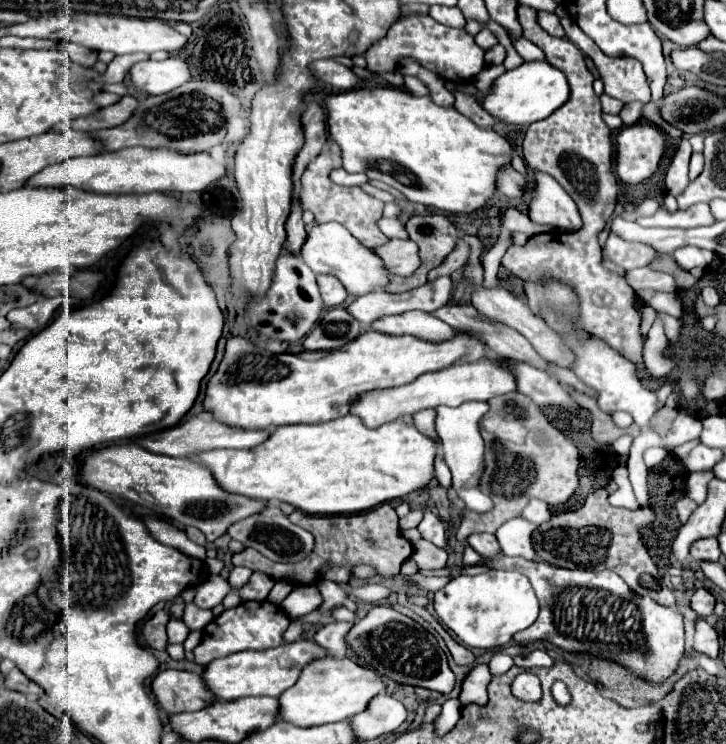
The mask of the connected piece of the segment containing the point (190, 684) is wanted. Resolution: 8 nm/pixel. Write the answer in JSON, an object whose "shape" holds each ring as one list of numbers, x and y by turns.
{"shape":[[162,670,156,672,150,684,150,692,156,704,168,714,194,712,212,704,212,694,194,672]]}

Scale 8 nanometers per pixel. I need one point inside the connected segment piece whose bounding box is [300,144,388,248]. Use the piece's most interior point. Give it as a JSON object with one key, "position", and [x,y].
{"position":[354,209]}

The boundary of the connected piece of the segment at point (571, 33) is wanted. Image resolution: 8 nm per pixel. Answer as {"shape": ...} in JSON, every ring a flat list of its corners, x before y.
{"shape":[[564,18,562,20,562,28,566,32,566,38,572,40,584,54,588,54,588,58,592,58,602,82,604,82,604,94,620,100,620,102,650,102,650,86,648,86,648,80,644,76,644,70,642,70,642,64,636,60,636,58,628,58,628,56,620,56,620,58,610,58,606,56,580,28,576,22,572,22,570,18]]}

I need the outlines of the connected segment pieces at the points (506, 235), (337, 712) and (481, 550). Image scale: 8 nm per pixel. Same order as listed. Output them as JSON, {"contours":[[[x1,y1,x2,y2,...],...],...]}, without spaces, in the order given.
{"contours":[[[502,230,496,244,483,255,484,281,482,285,484,287,493,288,498,285,497,274,501,265,501,259,511,244,512,234,512,232]],[[342,658,342,660,312,660,312,664,304,666,300,672,300,680,282,692,278,698,278,712,276,718,288,724,296,724,298,728,310,728,312,724,330,724,346,720,366,708,370,698,384,690,382,676,374,670,362,668,356,662]],[[486,532,472,534,472,536,468,536,466,542,468,542,484,560,494,558,494,556,500,552,500,546,498,546,498,540,496,540,494,534,486,534]]]}

